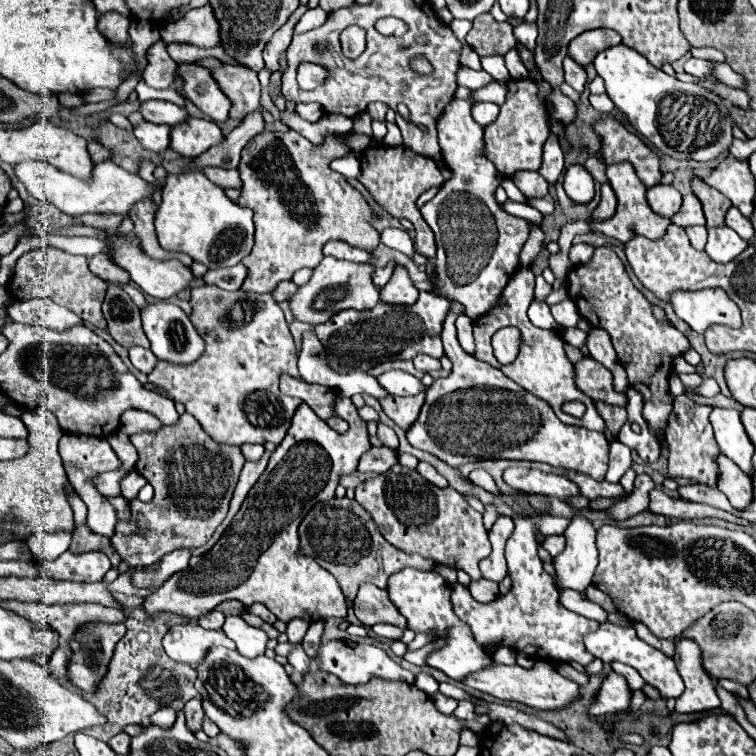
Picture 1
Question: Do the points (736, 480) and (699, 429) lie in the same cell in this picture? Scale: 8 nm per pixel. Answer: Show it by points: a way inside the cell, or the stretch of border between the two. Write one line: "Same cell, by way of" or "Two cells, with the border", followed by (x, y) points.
Two cells, with the border (717, 486), (718, 467), (717, 463), (715, 463), (714, 460), (720, 454)

